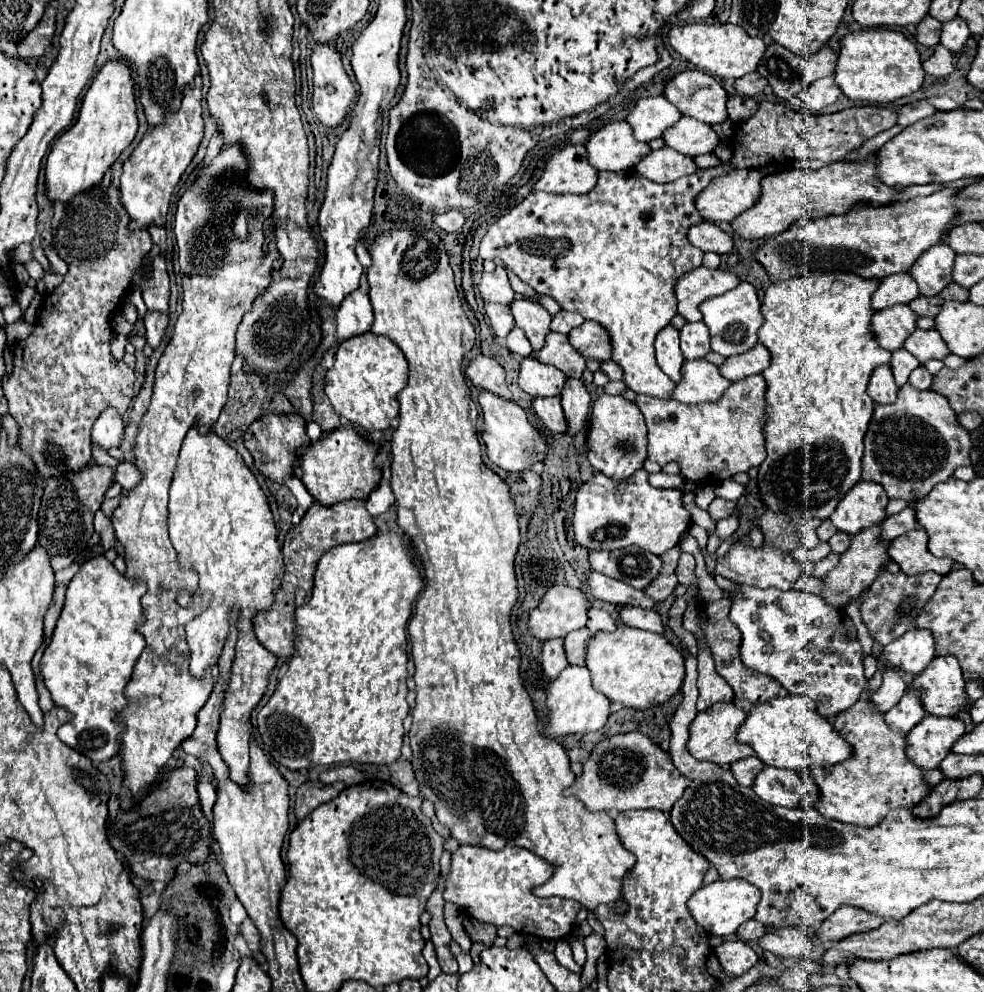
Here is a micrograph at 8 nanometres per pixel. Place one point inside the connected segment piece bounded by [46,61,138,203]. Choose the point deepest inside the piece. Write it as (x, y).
(107, 122)

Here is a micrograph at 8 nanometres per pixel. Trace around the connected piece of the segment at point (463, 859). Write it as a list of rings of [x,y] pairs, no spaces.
[[[460,845],[452,851],[452,865],[446,879],[444,901],[450,901],[462,911],[494,927],[510,925],[522,935],[534,935],[542,939],[562,939],[574,927],[574,917],[582,909],[572,899],[540,899],[532,895],[532,887],[542,885],[552,877],[552,865],[532,851],[522,847],[504,847],[500,851],[486,849],[482,845]]]

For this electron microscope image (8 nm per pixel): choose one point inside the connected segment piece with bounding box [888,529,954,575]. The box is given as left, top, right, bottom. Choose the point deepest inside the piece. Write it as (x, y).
(910, 551)

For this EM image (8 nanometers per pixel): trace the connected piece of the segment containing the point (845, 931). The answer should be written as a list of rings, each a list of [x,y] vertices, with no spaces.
[[[844,905],[838,911],[834,911],[834,915],[830,915],[816,929],[816,937],[820,939],[820,943],[828,943],[828,941],[842,939],[842,937],[848,937],[848,935],[854,935],[854,933],[878,929],[882,925],[882,921],[884,921],[882,917],[874,917],[868,911]]]

